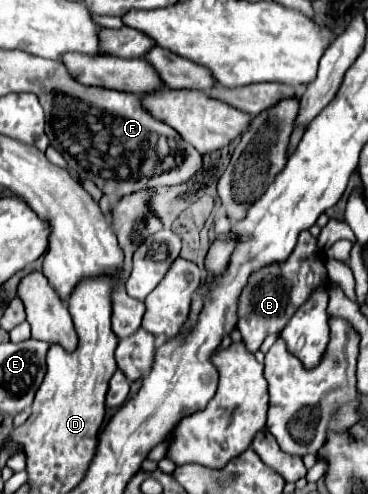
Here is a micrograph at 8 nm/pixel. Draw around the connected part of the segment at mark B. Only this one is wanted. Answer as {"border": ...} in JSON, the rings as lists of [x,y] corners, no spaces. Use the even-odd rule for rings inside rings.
{"border":[[[303,231],[295,251],[285,263],[275,263],[253,273],[249,285],[243,289],[239,299],[239,331],[245,347],[251,353],[257,353],[267,335],[281,333],[291,315],[307,301],[311,291],[325,281],[325,277],[325,257],[317,247],[317,239],[309,231]]]}

